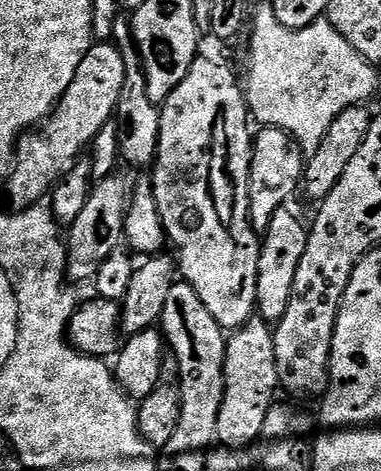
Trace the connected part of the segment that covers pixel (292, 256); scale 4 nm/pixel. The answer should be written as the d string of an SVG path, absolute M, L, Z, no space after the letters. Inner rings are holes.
M284 204L278 205L272 214L273 219L270 220L269 227L263 230L261 238L256 313L275 324L283 316L283 312L287 312L291 287L295 285L295 272L299 272L299 260L303 260L303 252L307 252L309 226L301 223L300 216L295 211L288 210Z

